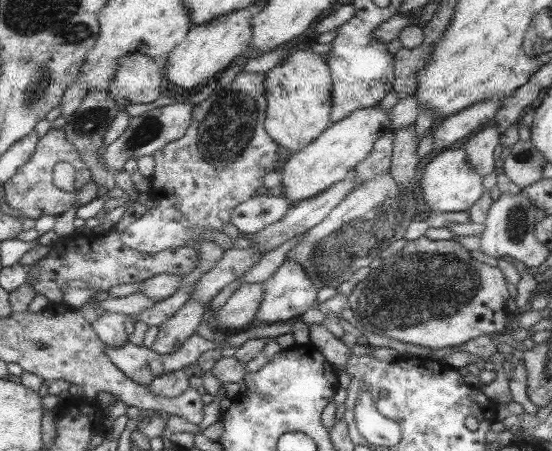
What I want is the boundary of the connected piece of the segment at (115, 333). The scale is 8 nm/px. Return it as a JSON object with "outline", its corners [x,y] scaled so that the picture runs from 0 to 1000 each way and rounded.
{"outline":[[[185,692],[185,698],[174,710],[167,723],[174,743],[188,758],[192,769],[210,774],[230,763],[232,745],[226,736],[228,723],[225,714],[239,714],[245,721],[245,710],[234,698],[217,696],[216,692]]]}

